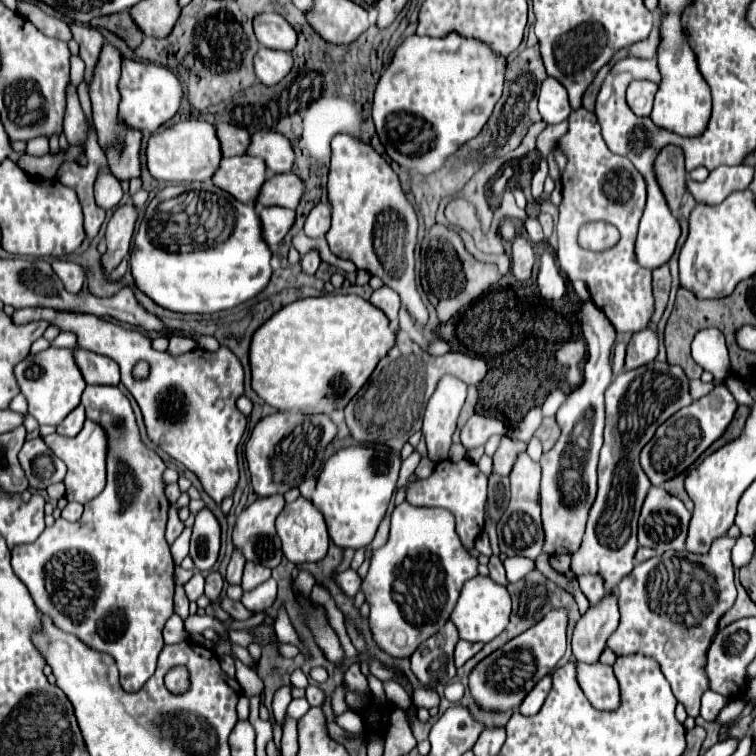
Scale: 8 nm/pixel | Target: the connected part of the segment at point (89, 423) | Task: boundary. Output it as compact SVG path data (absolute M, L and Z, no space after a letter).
M85 420L83 430L75 438L59 436L57 432L51 436L45 436L45 444L51 448L51 452L61 458L67 466L67 476L63 480L67 492L67 502L79 502L87 504L95 496L99 496L105 488L105 456L107 456L107 436L99 424L93 420Z

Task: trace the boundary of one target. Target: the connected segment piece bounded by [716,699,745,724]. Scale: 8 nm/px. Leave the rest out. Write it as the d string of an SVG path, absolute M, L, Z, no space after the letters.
M740 699L731 700L730 703L720 711L716 722L719 724L733 722L741 714L744 707L745 703Z

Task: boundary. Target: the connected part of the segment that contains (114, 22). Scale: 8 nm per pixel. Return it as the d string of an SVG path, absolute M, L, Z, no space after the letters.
M121 12L121 14L115 14L115 16L105 16L105 18L99 18L99 20L91 20L89 22L91 26L95 28L107 28L115 34L119 34L129 48L137 48L141 42L143 42L143 32L139 30L139 26L135 24L135 20L131 18L129 12Z

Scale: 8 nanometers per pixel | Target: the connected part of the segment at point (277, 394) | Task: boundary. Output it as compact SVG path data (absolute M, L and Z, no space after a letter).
M327 294L327 296L319 296L319 298L303 298L297 300L293 304L283 306L277 314L273 314L255 334L253 334L253 342L251 342L251 350L249 350L249 358L251 358L251 386L253 390L275 410L299 410L303 414L315 414L315 412L325 412L325 414L333 414L335 410L343 410L347 406L347 402L361 390L361 386L367 382L367 378L371 376L371 372L375 370L377 362L387 356L387 352L395 346L395 330L389 326L389 318L373 304L369 304L369 300L357 296L357 294Z

